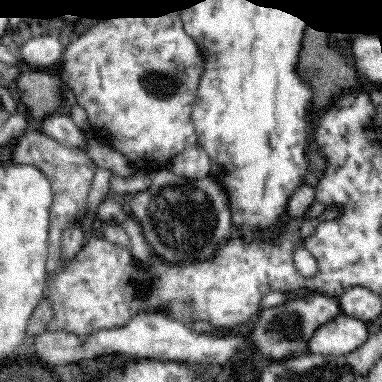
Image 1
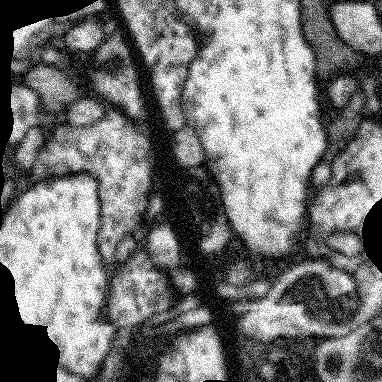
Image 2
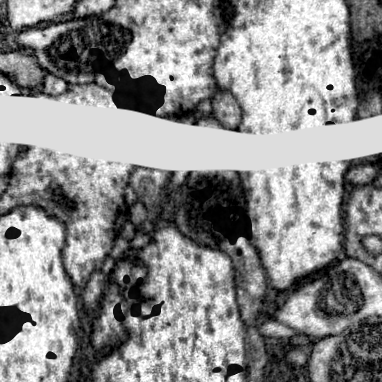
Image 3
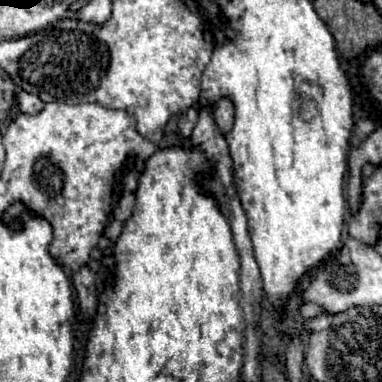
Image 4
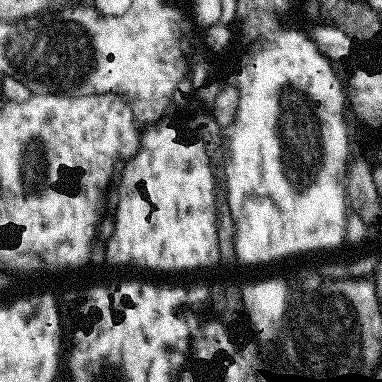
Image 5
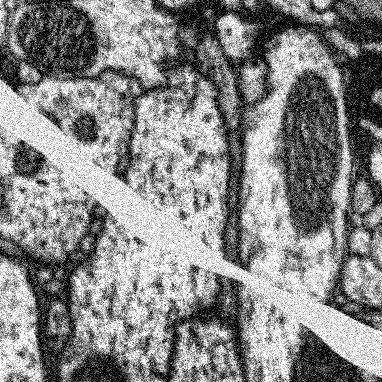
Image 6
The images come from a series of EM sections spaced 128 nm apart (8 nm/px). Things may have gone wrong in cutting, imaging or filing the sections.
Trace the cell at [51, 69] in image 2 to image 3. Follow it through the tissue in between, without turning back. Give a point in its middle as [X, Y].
[23, 65]

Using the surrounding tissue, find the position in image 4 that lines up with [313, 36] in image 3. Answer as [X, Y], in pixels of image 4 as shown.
[299, 53]

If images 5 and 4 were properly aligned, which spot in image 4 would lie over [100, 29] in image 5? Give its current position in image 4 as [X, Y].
[100, 32]

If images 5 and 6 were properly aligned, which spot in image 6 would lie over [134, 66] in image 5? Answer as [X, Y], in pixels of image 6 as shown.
[143, 51]

